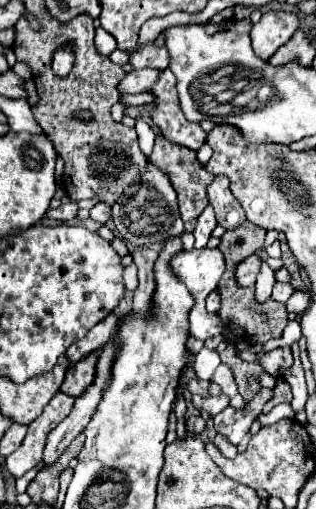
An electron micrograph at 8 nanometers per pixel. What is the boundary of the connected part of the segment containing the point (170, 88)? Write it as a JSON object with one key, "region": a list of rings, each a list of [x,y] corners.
{"region":[[[170,69],[162,71],[158,81],[150,87],[150,93],[156,97],[152,103],[150,119],[170,143],[198,151],[206,141],[206,131],[200,123],[192,123],[184,117],[178,95],[176,95],[176,77]]]}

